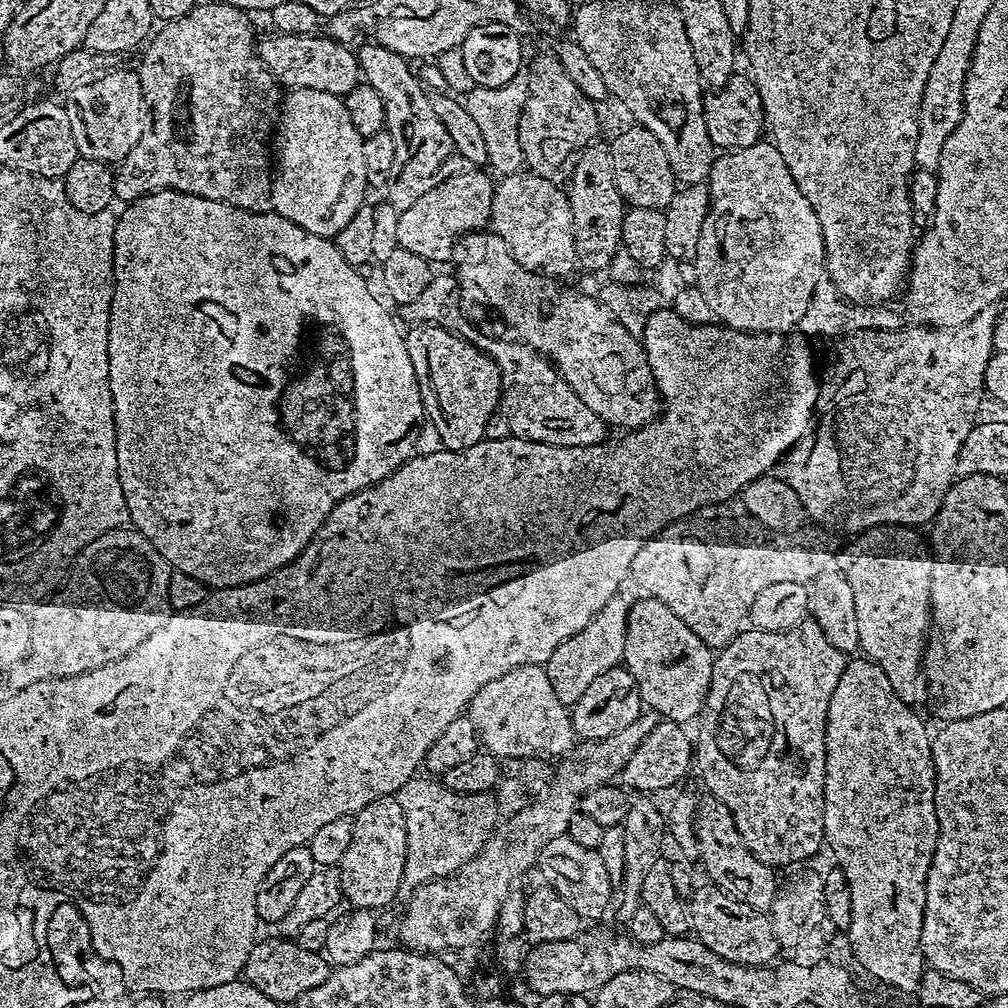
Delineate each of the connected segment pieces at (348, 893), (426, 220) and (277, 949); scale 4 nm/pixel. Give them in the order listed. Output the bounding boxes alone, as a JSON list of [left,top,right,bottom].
[[338,795,408,910],[397,170,494,262],[242,938,330,1005]]

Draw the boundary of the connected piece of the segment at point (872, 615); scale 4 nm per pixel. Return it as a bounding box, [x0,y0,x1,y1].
[842,526,932,694]

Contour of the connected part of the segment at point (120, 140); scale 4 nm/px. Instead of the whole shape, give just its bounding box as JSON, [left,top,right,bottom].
[70,70,150,166]

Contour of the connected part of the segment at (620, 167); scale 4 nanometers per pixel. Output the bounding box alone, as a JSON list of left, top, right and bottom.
[610,126,678,208]

